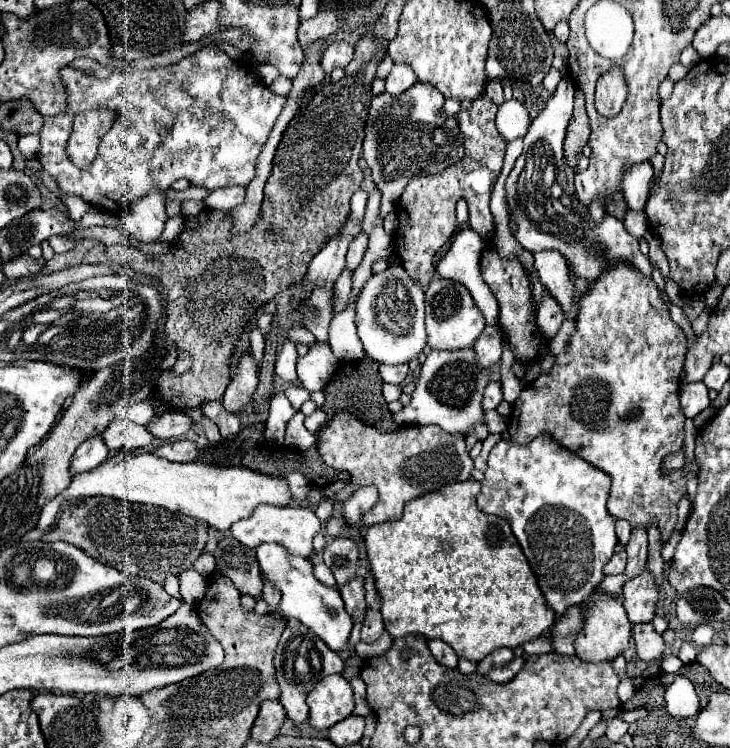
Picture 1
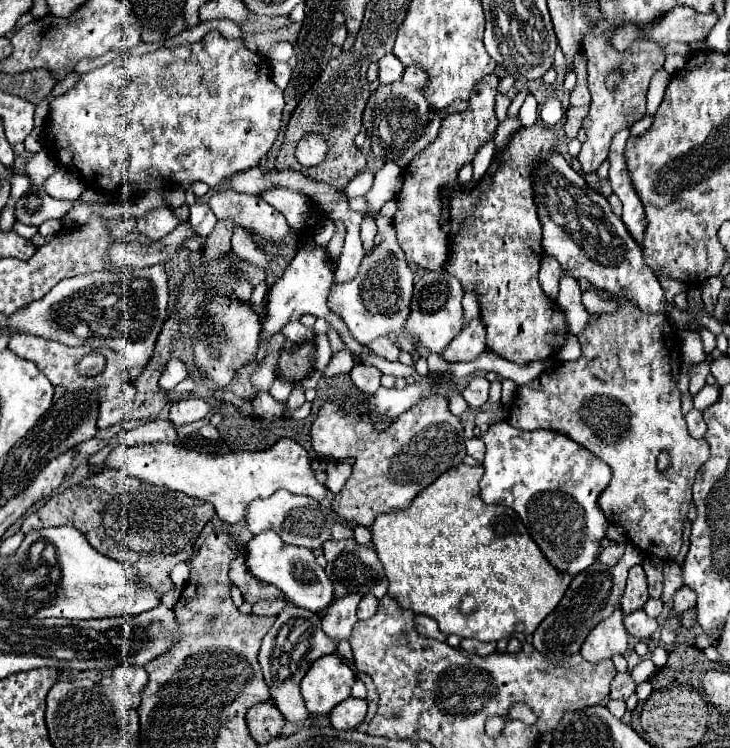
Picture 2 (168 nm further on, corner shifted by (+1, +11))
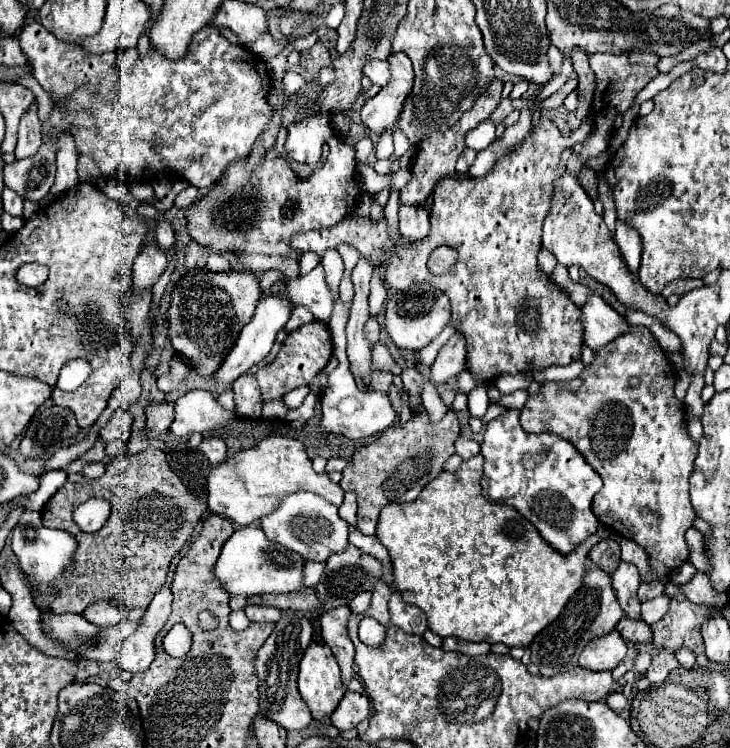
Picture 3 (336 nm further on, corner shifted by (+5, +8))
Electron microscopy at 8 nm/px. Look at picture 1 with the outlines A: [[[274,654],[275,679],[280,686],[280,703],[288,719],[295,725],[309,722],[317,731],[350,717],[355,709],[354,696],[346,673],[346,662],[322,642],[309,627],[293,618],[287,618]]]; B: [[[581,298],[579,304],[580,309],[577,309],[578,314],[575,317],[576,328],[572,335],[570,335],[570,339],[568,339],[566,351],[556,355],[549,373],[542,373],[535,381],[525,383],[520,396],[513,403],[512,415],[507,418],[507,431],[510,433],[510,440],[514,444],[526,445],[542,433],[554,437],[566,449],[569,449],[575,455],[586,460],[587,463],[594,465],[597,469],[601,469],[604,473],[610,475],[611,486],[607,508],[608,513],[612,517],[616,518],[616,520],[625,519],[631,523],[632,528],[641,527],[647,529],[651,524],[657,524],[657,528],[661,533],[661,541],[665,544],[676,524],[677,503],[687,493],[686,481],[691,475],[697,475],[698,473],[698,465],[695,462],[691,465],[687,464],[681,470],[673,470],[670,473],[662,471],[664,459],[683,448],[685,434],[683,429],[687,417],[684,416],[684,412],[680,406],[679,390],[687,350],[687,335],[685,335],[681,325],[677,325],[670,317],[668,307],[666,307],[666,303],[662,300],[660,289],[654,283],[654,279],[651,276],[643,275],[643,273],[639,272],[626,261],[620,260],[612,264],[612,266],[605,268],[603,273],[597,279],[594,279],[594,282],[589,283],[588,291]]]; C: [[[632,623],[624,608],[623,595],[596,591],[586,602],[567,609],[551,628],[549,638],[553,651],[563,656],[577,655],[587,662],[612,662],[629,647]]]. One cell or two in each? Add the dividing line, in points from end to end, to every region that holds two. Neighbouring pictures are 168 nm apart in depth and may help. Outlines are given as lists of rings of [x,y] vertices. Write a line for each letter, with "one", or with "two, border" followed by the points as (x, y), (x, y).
A: two, border (345, 675), (332, 673), (324, 676), (307, 693), (305, 698), (308, 707), (307, 721)
B: one
C: two, border (580, 605), (580, 629), (573, 639), (575, 653)

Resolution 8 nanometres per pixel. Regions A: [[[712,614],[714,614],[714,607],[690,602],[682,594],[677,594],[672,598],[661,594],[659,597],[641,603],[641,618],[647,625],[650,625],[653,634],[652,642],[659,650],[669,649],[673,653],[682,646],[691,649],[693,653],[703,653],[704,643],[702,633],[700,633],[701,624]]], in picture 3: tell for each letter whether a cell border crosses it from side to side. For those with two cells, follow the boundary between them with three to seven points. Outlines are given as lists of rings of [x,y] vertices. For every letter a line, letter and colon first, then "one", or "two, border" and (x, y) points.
A: two, border (670, 598), (666, 612), (650, 625)

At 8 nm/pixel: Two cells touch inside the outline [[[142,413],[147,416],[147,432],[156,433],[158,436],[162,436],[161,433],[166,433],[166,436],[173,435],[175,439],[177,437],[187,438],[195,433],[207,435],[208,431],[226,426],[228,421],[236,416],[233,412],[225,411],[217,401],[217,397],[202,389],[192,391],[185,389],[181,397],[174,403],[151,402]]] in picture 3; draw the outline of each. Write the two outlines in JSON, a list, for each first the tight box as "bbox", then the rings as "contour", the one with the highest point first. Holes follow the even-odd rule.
[{"bbox":[169,389,235,439],"contour":[[[185,389],[174,402],[174,421],[169,435],[175,439],[195,433],[207,435],[208,431],[226,426],[235,416],[233,412],[225,411],[209,391]]]},{"bbox":[142,402,174,436],"contour":[[[151,402],[142,413],[147,416],[147,432],[156,433],[158,436],[162,436],[161,433],[169,435],[171,424],[174,421],[173,402]]]}]

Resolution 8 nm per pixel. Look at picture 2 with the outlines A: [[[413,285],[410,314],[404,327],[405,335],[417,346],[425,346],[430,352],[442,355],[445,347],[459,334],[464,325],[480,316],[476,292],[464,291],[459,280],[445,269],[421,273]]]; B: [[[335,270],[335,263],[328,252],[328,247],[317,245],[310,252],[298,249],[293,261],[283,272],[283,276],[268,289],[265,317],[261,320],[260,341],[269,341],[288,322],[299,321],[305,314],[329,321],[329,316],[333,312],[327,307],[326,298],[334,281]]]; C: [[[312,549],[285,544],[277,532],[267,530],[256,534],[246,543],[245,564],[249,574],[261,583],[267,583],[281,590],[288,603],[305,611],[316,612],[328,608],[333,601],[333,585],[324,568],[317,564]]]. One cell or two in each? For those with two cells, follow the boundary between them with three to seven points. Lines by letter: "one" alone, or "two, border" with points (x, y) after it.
A: two, border (465, 291), (461, 298), (464, 324)
B: one
C: one

